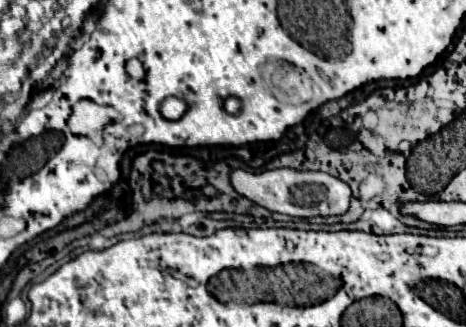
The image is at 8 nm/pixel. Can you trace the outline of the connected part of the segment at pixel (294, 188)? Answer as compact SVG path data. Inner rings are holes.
M236 169L232 173L232 185L240 195L252 199L254 203L270 211L284 213L290 217L300 217L300 219L318 217L318 215L322 217L344 215L350 209L350 197L352 197L352 191L344 181L322 171L274 169L274 171L264 171L264 173L250 173L244 169Z

